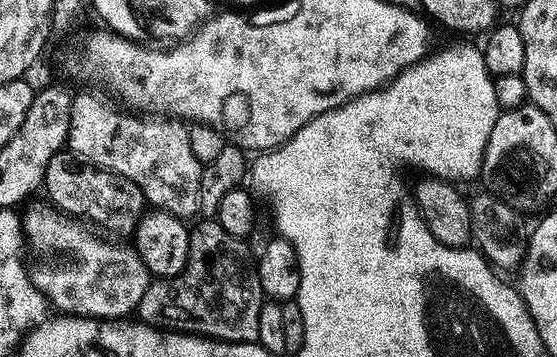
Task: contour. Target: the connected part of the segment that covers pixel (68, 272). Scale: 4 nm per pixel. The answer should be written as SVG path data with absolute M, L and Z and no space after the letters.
M43 202L44 204L36 204L28 213L23 213L22 216L22 236L26 241L26 269L30 282L35 286L41 294L44 295L45 301L49 305L52 304L64 314L71 314L74 316L95 316L97 318L124 318L129 314L135 313L139 309L142 302L142 294L146 294L150 283L150 273L148 267L142 262L142 258L138 258L135 247L129 246L127 243L120 242L120 245L111 244L108 240L103 240L96 232L91 232L89 225L83 219L69 216L67 212L60 211L59 208L53 206L51 203Z

